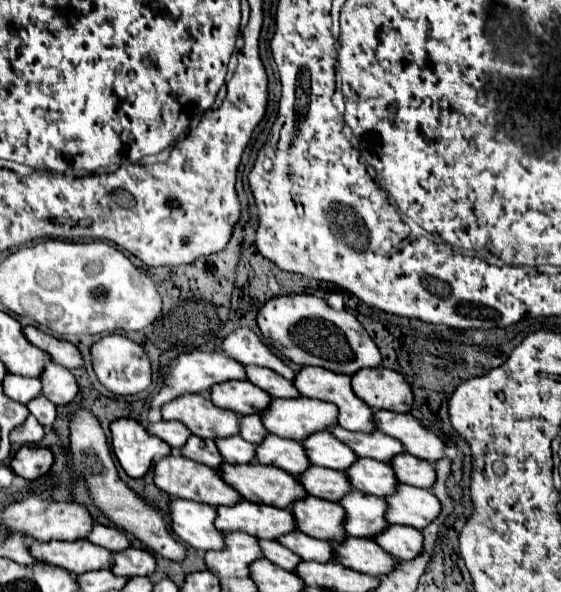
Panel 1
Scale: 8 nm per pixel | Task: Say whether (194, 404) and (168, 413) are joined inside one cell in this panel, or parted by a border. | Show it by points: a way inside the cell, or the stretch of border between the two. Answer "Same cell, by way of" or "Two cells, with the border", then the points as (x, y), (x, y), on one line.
Same cell, by way of (181, 403)

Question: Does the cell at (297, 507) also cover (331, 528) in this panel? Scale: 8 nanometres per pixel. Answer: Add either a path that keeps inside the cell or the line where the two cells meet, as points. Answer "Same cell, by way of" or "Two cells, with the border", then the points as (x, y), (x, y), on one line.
Same cell, by way of (303, 507)

